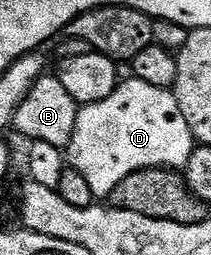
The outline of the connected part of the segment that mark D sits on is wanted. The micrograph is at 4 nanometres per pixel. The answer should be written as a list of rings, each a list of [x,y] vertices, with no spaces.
[[[130,76],[128,80],[119,81],[116,92],[96,104],[81,107],[76,118],[76,132],[68,147],[68,162],[84,180],[88,180],[95,199],[109,199],[110,194],[132,172],[137,170],[156,170],[169,168],[181,171],[188,164],[195,148],[194,133],[188,128],[188,120],[184,120],[184,112],[180,112],[180,104],[173,90],[156,88],[152,84],[144,84],[144,80]]]

